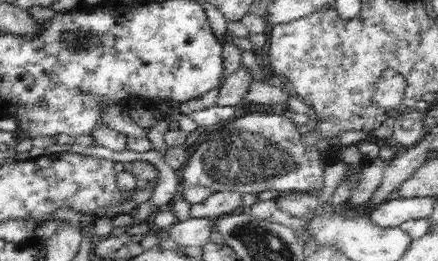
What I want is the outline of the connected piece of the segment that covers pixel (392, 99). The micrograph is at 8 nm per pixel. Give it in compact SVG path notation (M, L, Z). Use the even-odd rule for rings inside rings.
M385 70L381 74L381 80L373 86L372 106L374 108L380 108L382 112L400 109L407 88L407 81L402 75L392 70Z

